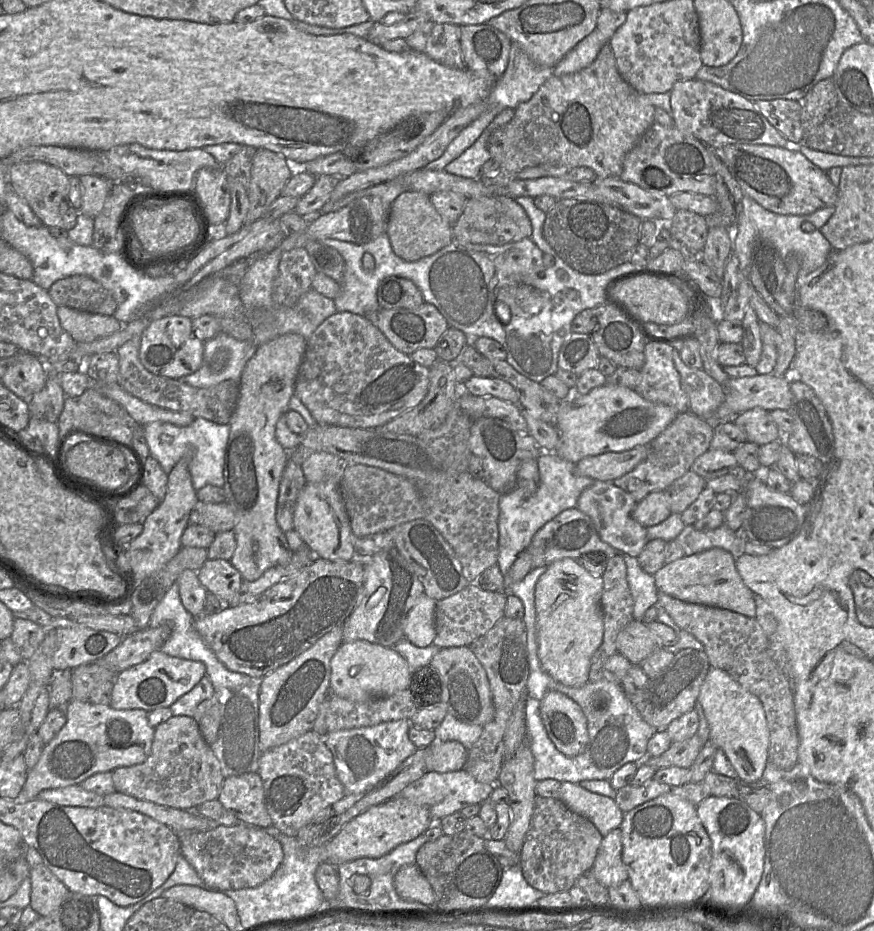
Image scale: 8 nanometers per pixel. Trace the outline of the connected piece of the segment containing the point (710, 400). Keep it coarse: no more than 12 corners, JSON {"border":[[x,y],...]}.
{"border":[[673,361],[689,410],[708,419],[724,401],[724,387],[704,369]]}

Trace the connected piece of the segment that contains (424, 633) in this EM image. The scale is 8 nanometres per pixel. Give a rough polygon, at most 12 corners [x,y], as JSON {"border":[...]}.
{"border":[[423,594],[407,614],[404,637],[433,645],[436,600]]}

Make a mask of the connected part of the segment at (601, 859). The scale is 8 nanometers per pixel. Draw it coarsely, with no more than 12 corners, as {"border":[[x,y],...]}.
{"border":[[621,829],[602,838],[592,872],[606,888],[628,880]]}

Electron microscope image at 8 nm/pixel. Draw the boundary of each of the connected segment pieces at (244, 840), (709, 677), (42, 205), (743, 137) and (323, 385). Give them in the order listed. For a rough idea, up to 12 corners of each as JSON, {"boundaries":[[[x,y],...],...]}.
{"boundaries":[[[239,823],[176,833],[207,888],[253,888],[281,865],[279,841]],[[710,667],[697,697],[739,779],[762,779],[761,701]],[[40,161],[8,168],[42,224],[71,230],[70,177]],[[677,81],[673,125],[718,150],[782,148],[752,102],[714,83]],[[367,318],[307,339],[294,394],[318,425],[374,429],[430,368]]]}

